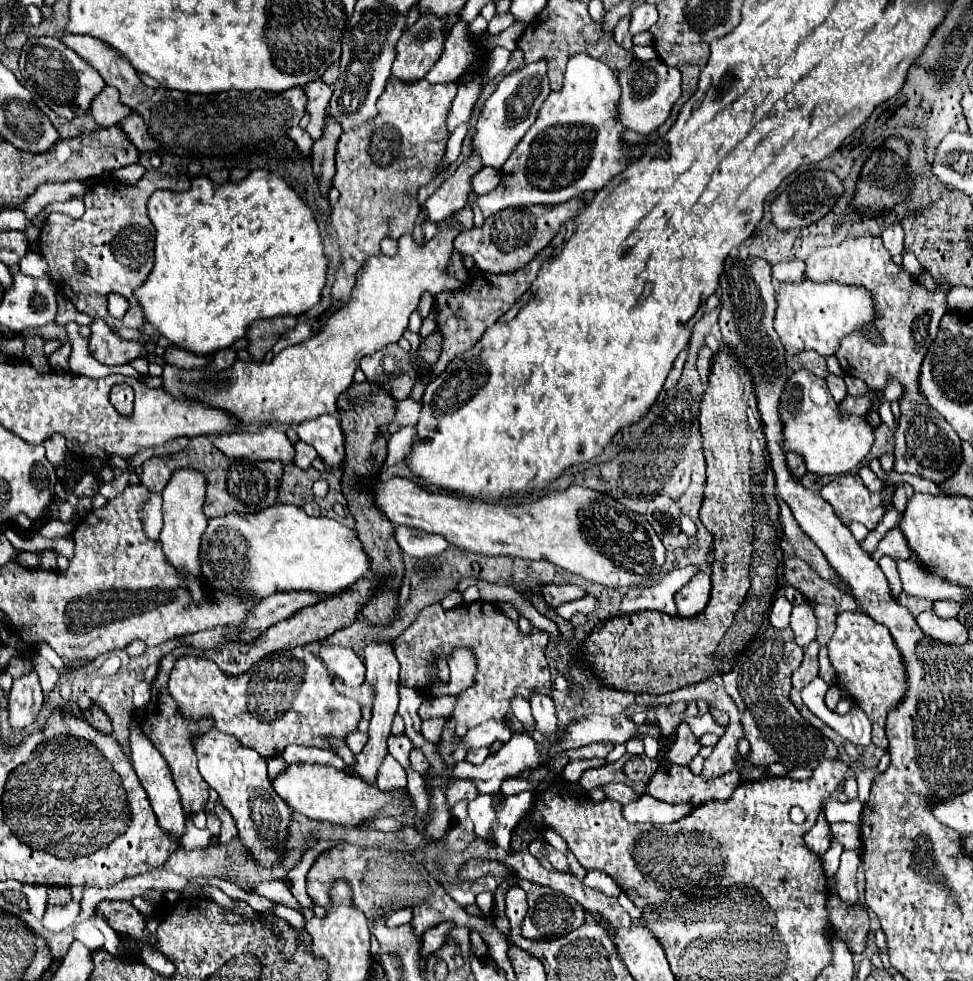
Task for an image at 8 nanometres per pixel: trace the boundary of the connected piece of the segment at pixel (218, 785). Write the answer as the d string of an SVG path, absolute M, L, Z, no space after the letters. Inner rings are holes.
M217 730L195 740L195 754L199 758L199 772L203 780L219 794L221 806L231 812L239 832L237 838L245 846L245 854L259 868L279 866L289 838L291 808L281 796L277 796L267 776L267 760L255 750L241 746L235 736L221 734Z

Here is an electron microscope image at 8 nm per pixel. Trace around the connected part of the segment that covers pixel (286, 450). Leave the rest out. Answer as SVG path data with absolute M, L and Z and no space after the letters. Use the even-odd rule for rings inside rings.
M267 426L263 432L233 432L219 434L213 442L229 458L251 460L277 460L293 464L295 448L283 430Z

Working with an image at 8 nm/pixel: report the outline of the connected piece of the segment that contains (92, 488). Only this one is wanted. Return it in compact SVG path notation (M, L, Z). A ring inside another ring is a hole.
M89 472L83 474L81 480L77 482L77 486L73 488L73 494L79 496L79 498L83 498L83 496L93 498L97 492L99 492L99 482L97 482L97 478L95 478L93 474L89 474Z

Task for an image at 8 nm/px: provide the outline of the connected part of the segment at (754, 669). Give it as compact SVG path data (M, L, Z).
M769 626L765 634L759 634L737 656L733 670L723 676L725 690L741 712L745 738L751 742L751 754L747 760L753 764L781 762L783 766L807 768L817 766L825 758L839 758L837 746L819 730L809 726L789 700L791 672L799 668L801 660L803 648L793 644L791 628L775 630Z

